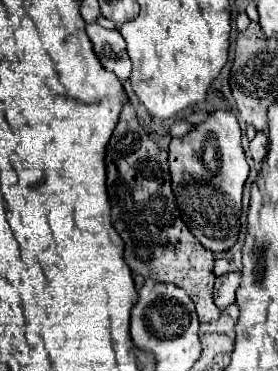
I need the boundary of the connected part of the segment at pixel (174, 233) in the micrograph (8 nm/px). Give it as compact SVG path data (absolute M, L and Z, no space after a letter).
M131 102L123 104L117 128L107 144L105 166L111 222L125 242L123 258L131 272L183 288L197 308L199 322L217 320L221 310L213 302L215 276L211 274L215 256L213 252L205 250L197 238L193 238L185 224L181 224L179 208L171 192L167 152L159 148L141 128Z

